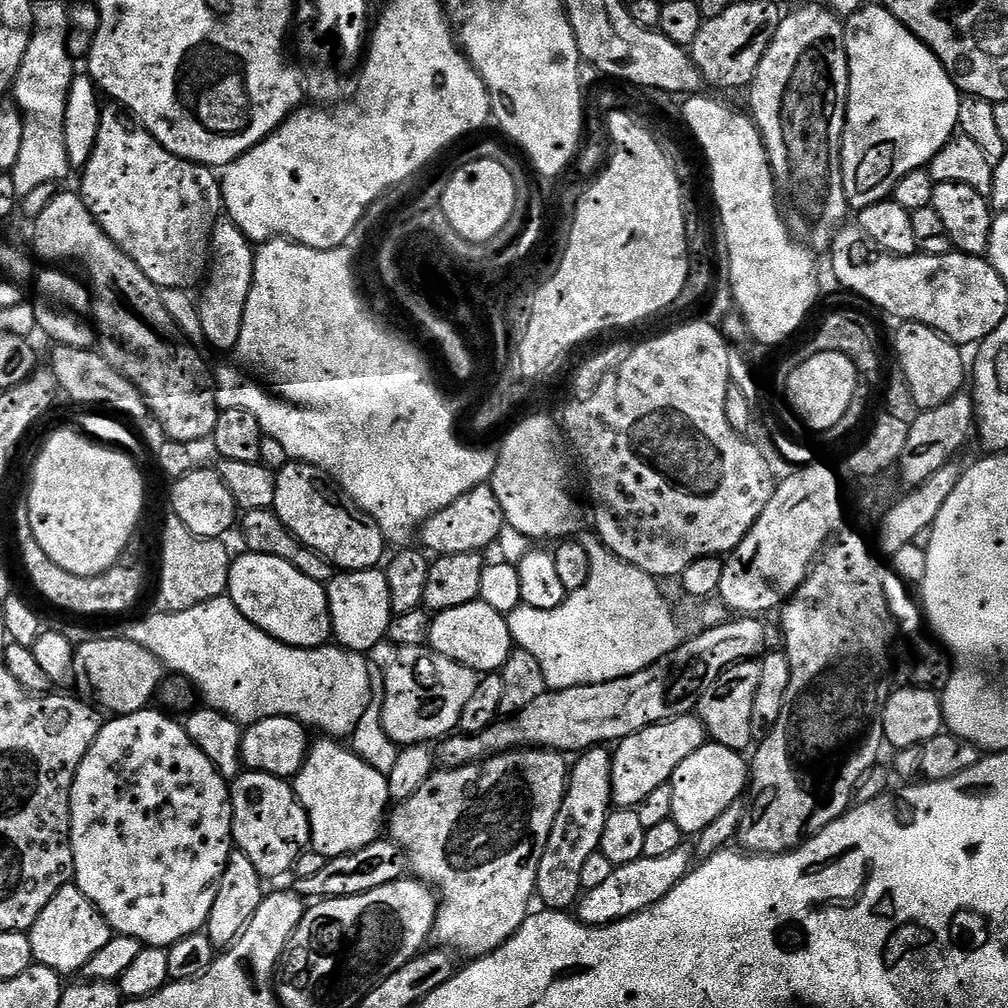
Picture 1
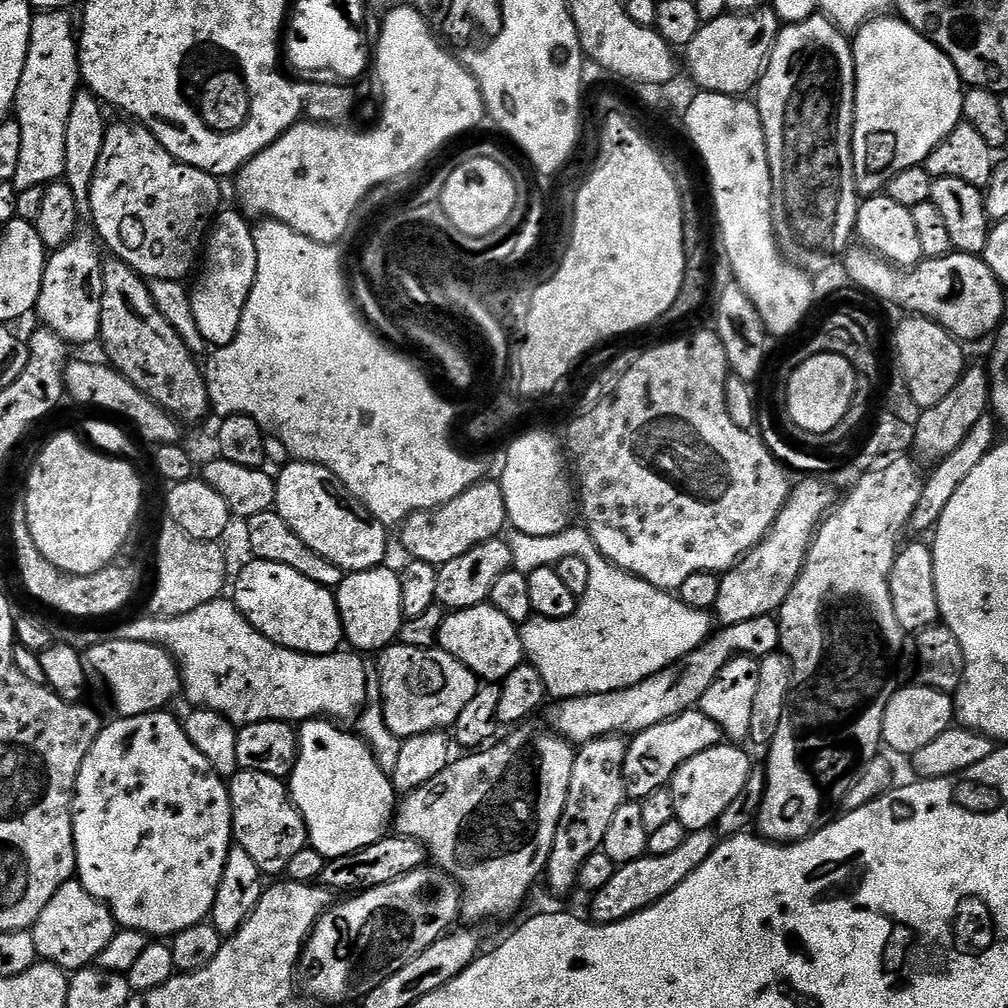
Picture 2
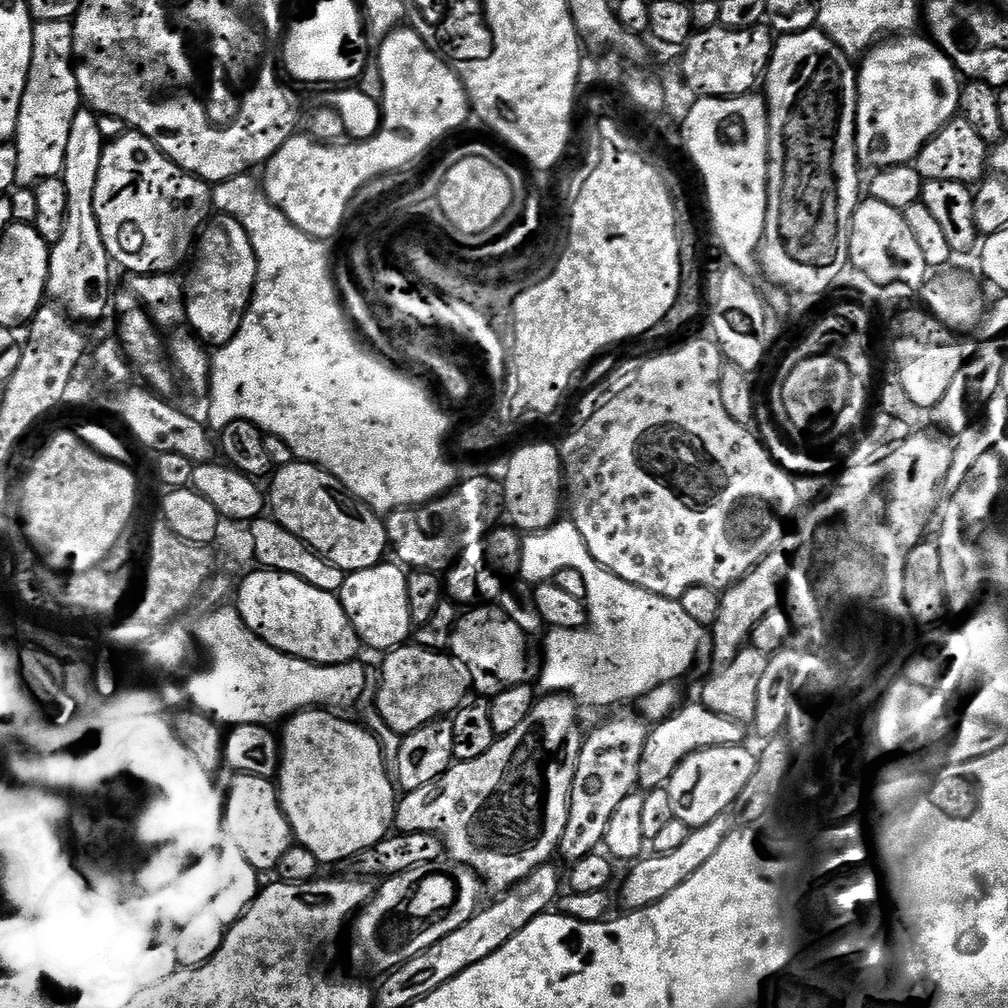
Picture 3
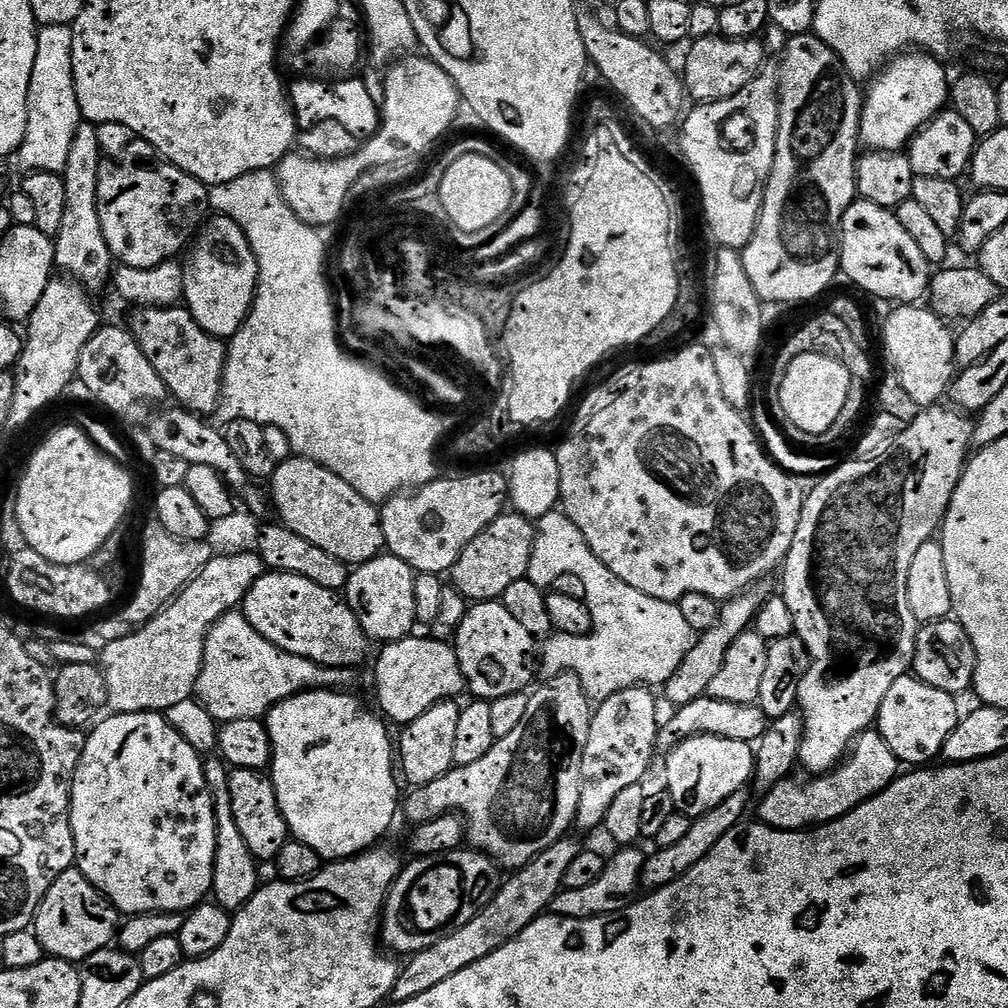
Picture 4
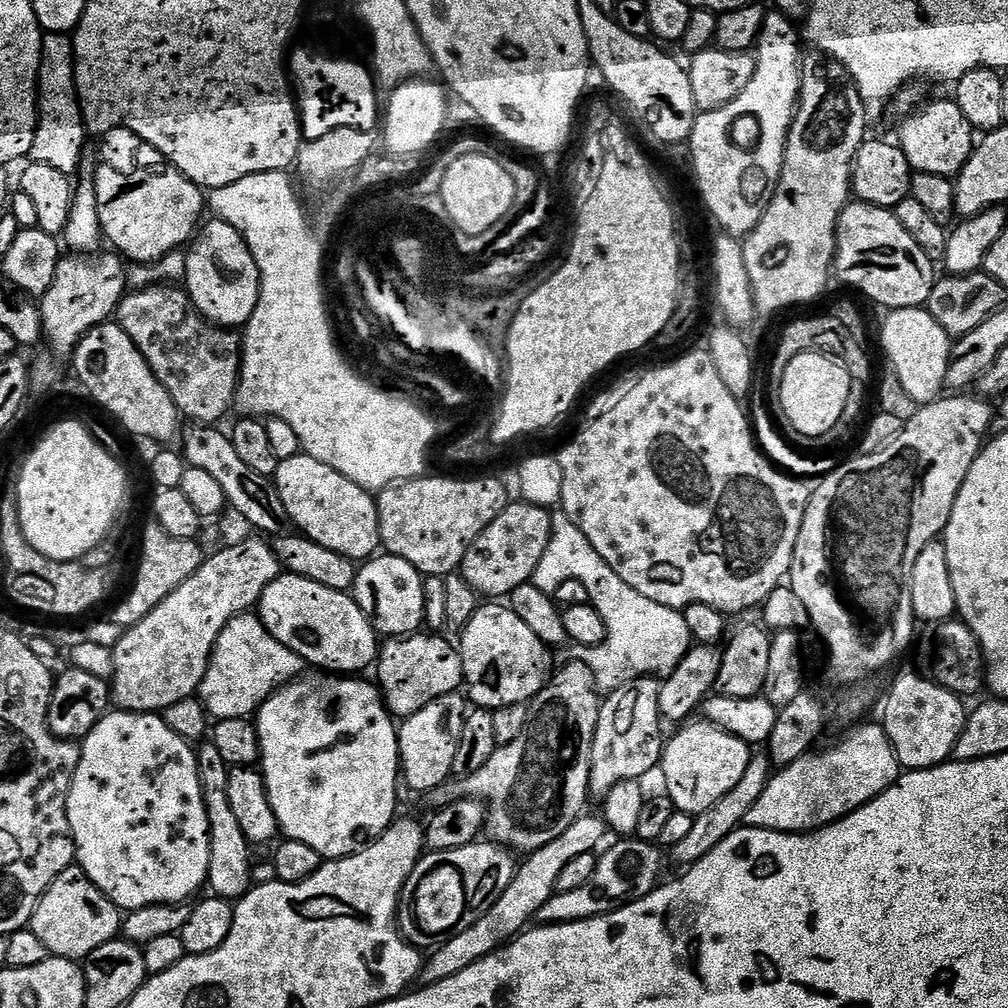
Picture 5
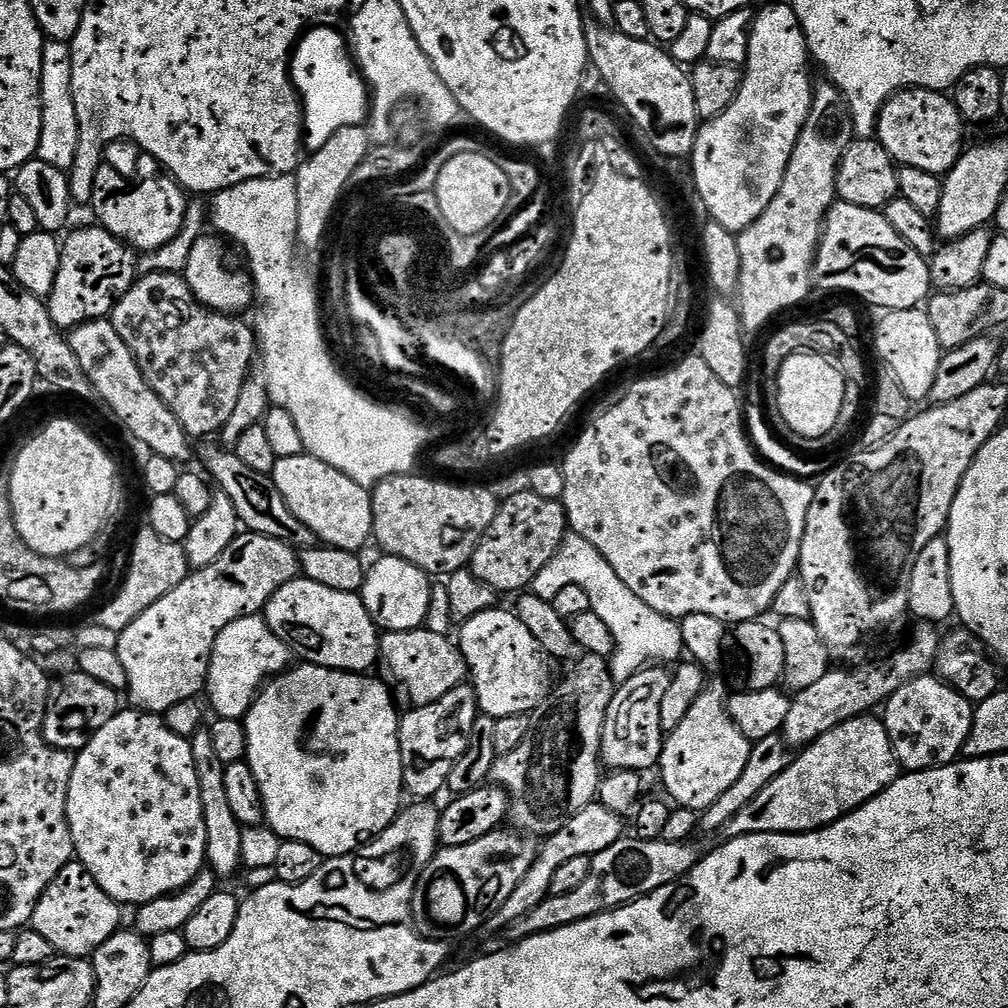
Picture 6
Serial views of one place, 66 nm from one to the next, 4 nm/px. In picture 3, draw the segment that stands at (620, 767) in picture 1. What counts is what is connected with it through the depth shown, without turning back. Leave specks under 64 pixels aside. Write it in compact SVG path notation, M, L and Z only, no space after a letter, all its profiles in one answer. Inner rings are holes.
M699 702L686 704L673 712L671 716L659 721L649 731L648 741L644 743L640 759L638 784L641 789L651 790L667 785L668 779L672 777L676 767L690 754L700 752L703 748L717 748L723 744L726 746L743 745L745 743L745 725L741 721L726 718Z

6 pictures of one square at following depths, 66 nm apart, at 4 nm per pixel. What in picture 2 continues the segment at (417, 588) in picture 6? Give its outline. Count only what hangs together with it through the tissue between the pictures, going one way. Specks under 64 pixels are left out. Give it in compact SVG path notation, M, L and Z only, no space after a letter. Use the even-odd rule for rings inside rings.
M388 567L347 573L344 581L334 589L338 614L344 627L344 639L361 654L372 651L376 651L376 654L383 653L399 637L400 628L406 619L402 610L400 573L395 567Z

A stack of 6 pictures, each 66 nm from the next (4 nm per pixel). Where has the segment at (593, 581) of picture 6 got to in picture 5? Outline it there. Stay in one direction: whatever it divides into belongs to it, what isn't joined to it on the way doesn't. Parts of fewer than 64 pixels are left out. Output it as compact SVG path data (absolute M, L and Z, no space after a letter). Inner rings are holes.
M553 515L550 552L553 557L580 556L580 560L572 564L571 575L586 586L592 607L602 614L608 627L608 639L600 647L580 648L578 652L579 663L586 665L601 689L615 690L622 682L656 674L652 672L667 674L676 669L694 644L692 631L681 609L662 606L662 602L650 602L646 594L638 594L634 586L626 586L626 582L598 558L594 546L586 542L586 534L582 534L566 515Z

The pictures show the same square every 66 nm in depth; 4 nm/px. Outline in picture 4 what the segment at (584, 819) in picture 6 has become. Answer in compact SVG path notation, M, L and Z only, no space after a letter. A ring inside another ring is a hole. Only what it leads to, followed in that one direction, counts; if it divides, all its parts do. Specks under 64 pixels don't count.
M565 838L554 842L554 846L542 850L542 854L535 856L524 868L515 869L509 875L512 877L509 880L507 877L501 883L496 897L474 919L466 922L466 926L454 930L454 934L442 938L434 946L415 953L409 959L412 961L401 967L398 982L394 982L391 999L399 1005L410 998L418 998L418 994L426 994L426 990L434 990L438 982L446 982L446 978L454 978L458 970L466 970L466 966L494 954L494 950L506 946L506 942L522 934L526 926L530 926L551 909L552 899L564 887L566 870L570 862L578 858L581 850L581 845L576 845L572 838Z

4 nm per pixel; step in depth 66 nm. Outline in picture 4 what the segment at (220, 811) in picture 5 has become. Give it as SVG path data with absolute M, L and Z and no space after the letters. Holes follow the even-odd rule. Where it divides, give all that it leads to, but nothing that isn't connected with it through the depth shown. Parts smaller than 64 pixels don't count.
M212 754L204 760L204 773L216 815L216 857L214 858L211 895L220 907L239 910L244 907L246 902L250 902L250 898L255 894L260 884L256 873L258 861L238 831L238 822L234 822L234 810L230 802L229 765L225 764L219 755Z

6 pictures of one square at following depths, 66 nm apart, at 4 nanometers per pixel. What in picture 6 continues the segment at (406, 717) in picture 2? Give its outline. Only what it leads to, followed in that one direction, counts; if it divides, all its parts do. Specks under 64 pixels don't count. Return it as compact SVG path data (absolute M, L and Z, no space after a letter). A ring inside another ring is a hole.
M415 628L405 632L384 632L380 636L379 659L384 660L390 675L396 679L395 687L408 695L409 705L419 706L438 702L442 694L450 694L459 684L465 683L466 665L459 647L451 639L434 634L430 629Z

